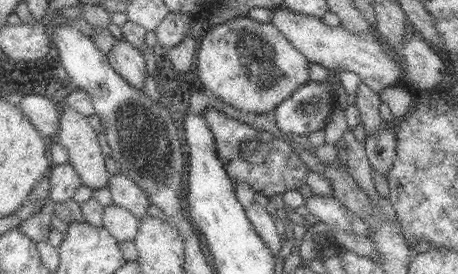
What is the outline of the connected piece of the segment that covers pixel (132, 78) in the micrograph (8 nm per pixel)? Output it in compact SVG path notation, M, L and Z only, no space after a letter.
M124 38L117 40L115 48L107 55L110 63L130 86L143 90L147 80L144 51L136 48Z

